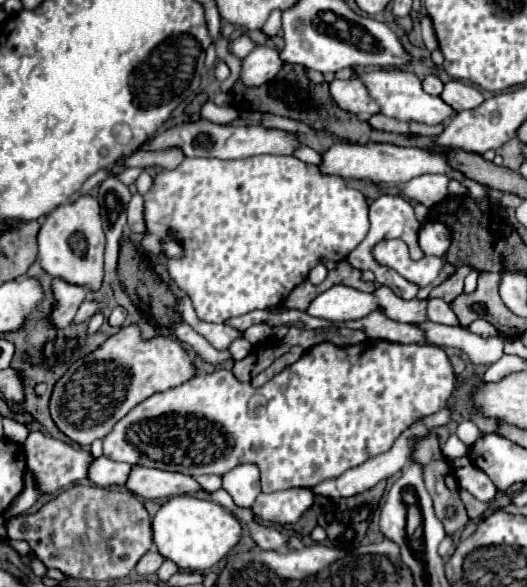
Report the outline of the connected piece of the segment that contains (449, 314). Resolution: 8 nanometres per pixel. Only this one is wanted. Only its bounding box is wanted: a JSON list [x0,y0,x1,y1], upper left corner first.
[428,298,458,326]

